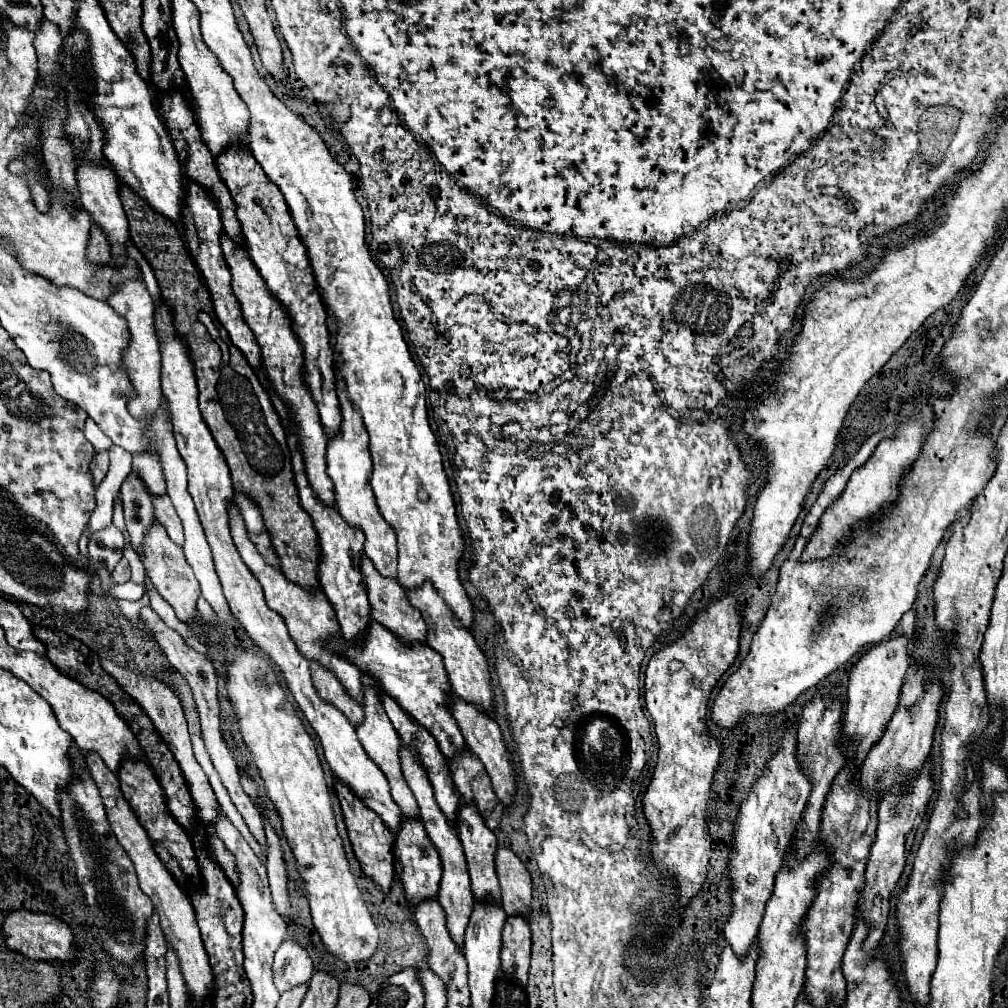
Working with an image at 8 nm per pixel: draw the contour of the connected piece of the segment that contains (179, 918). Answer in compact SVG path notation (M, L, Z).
M86 752L86 762L88 762L92 778L94 778L98 790L100 790L102 802L106 806L106 814L108 814L108 822L112 826L112 832L116 834L118 842L122 844L122 848L126 850L126 854L134 862L136 874L138 874L138 880L140 880L140 888L154 902L154 908L158 910L158 916L160 916L160 926L164 930L164 936L166 936L168 942L172 942L170 946L178 952L178 958L180 958L180 964L182 964L182 974L184 974L188 990L190 990L190 998L196 1004L204 1004L204 1000L208 1000L208 996L212 992L214 976L212 976L212 970L210 970L208 954L206 954L202 938L200 938L200 930L196 926L192 902L190 902L188 894L184 890L180 890L180 884L172 878L172 874L168 874L168 870L164 870L164 862L160 862L158 856L154 854L154 846L148 840L146 830L140 826L136 814L132 812L126 798L122 796L116 772L112 772L96 752Z

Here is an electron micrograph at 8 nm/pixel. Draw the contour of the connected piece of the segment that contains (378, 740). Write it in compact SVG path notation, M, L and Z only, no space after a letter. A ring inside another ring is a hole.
M362 686L362 694L364 694L364 722L360 722L360 726L356 728L358 730L358 740L362 744L362 748L366 750L366 754L370 756L370 760L386 774L388 778L388 784L390 784L390 792L392 792L392 798L394 802L400 806L402 814L404 816L418 816L418 804L416 804L416 798L412 794L412 790L408 788L404 776L402 776L402 770L400 770L400 758L398 758L398 746L400 746L400 738L392 726L392 722L388 722L388 714L384 710L384 704L382 704L382 696L380 696L380 690L374 688L374 686Z

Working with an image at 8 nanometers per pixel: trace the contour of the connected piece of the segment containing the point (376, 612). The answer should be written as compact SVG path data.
M360 558L360 572L364 576L364 584L366 584L366 592L370 598L370 608L372 608L372 618L376 622L380 622L382 626L386 626L388 630L392 630L398 638L402 638L404 642L424 642L426 640L426 624L422 620L422 614L410 606L404 588L398 584L398 580L394 578L384 578L378 570L374 570L372 562L368 562L368 558Z

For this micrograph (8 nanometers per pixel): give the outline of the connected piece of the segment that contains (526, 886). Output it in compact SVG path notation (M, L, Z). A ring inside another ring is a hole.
M504 846L496 848L496 874L502 890L502 908L508 916L530 916L532 880L520 858Z

